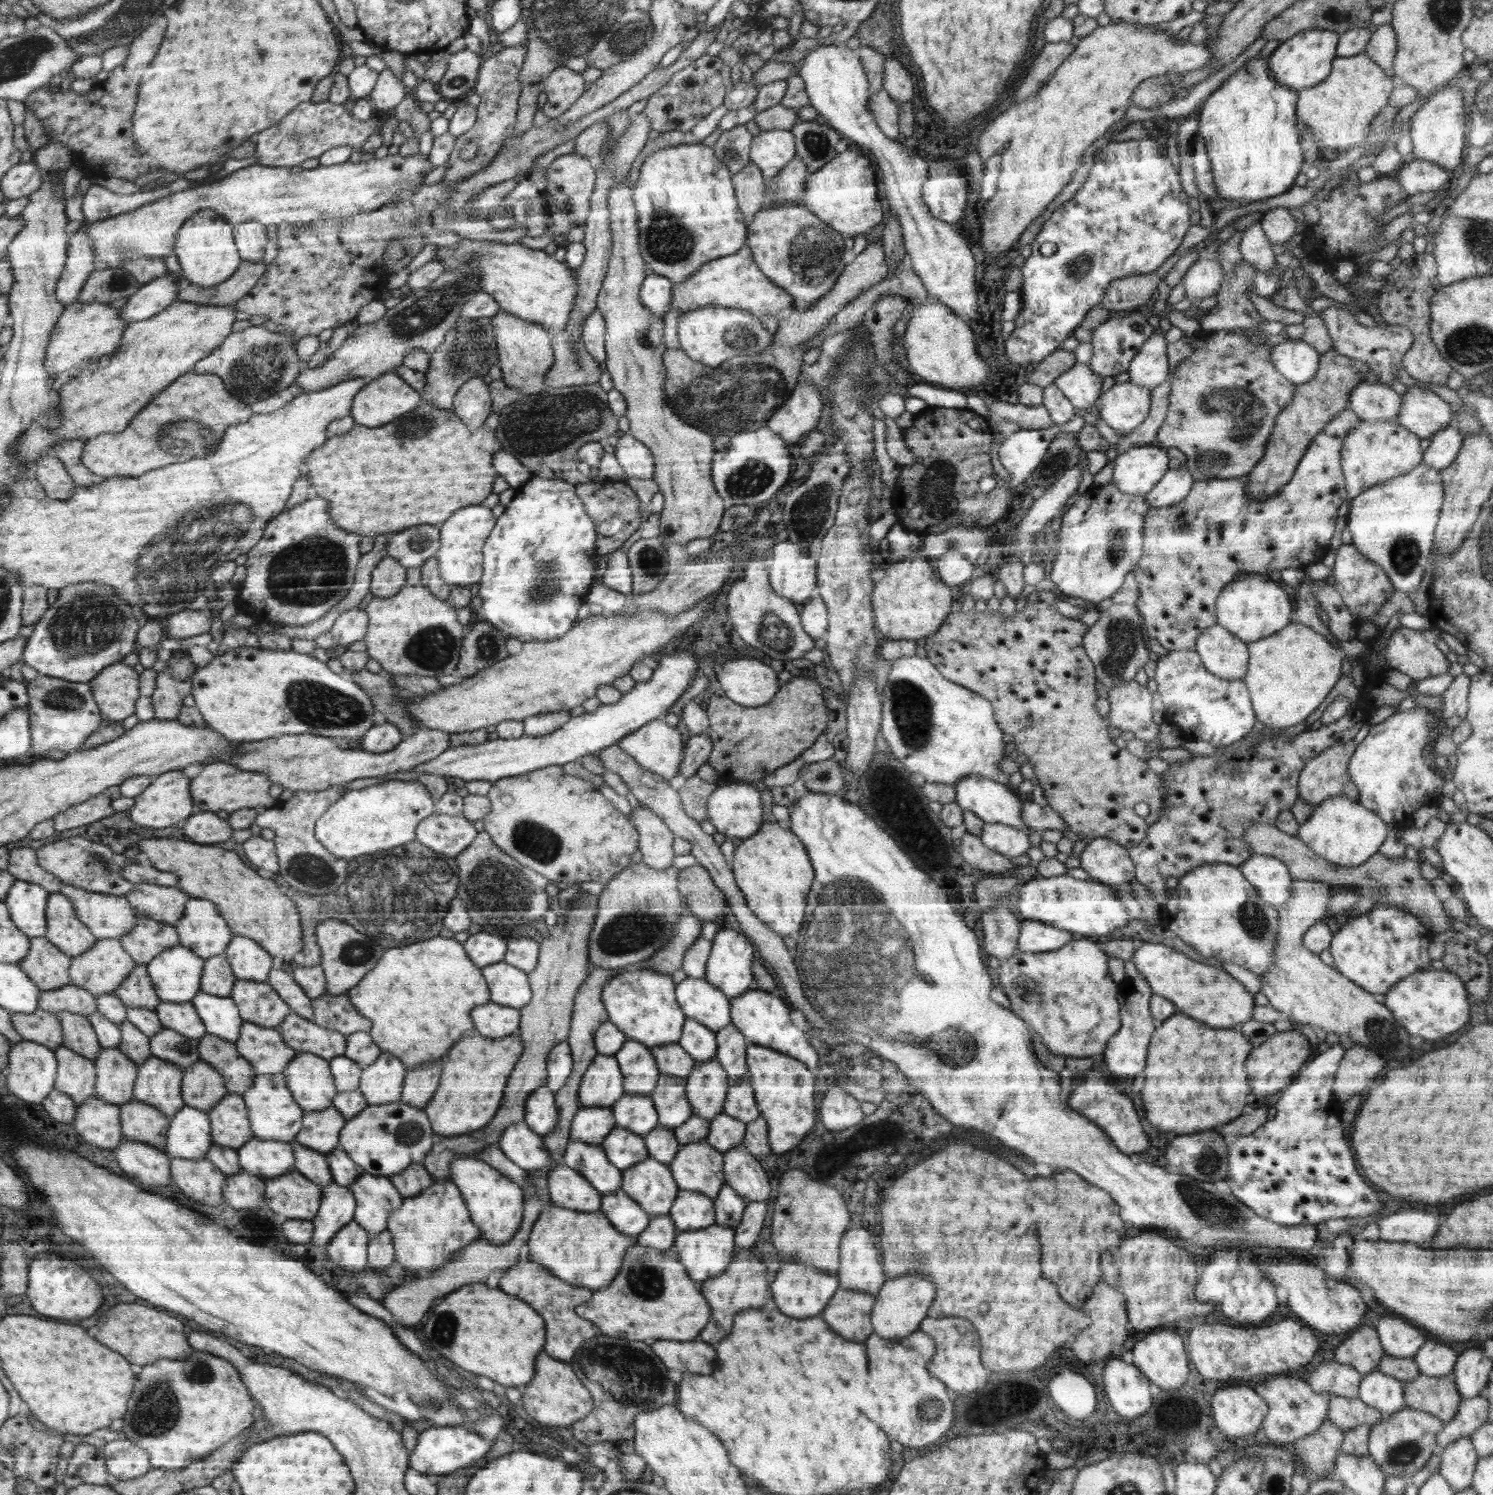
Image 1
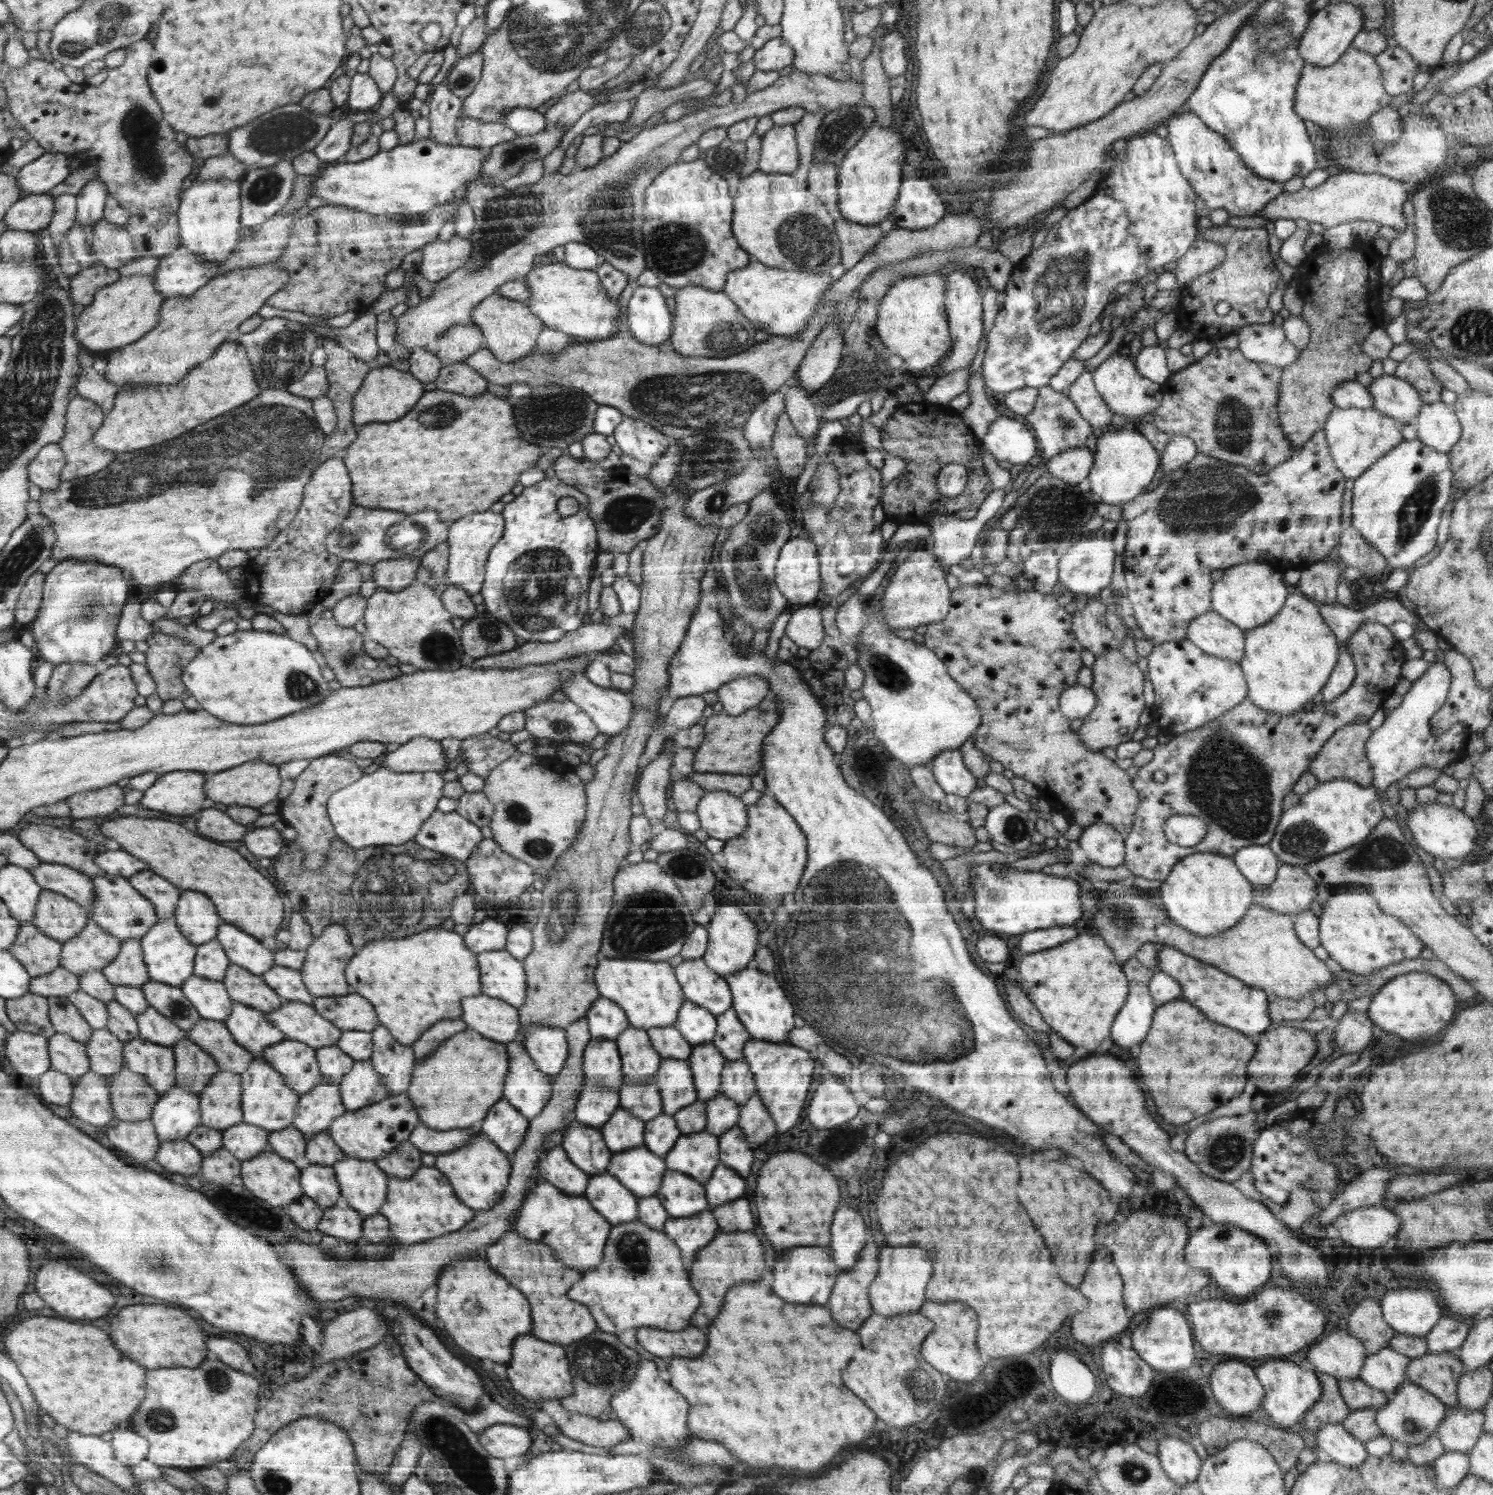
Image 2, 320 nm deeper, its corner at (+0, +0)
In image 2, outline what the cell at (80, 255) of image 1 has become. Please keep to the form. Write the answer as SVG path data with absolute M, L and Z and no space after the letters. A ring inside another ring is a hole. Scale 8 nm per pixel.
M92 179L78 192L76 223L93 225L103 218L103 208L109 196L105 184L99 179Z

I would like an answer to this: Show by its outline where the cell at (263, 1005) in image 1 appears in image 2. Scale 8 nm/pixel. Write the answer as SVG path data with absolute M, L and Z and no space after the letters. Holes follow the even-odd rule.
M230 963L221 980L234 1003L255 1007L265 1014L278 1010L284 1004L282 996L264 982L262 975L252 974L243 966Z

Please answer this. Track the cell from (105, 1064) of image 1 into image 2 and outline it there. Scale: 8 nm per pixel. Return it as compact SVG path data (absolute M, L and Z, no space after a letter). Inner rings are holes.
M108 1029L94 1030L86 1047L91 1061L90 1072L112 1077L125 1068L125 1044Z

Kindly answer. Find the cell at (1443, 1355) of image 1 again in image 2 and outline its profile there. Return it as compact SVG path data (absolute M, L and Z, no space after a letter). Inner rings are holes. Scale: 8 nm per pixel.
M1441 1316L1439 1321L1426 1334L1428 1354L1444 1354L1444 1352L1458 1351L1464 1339L1470 1332L1470 1326L1462 1322L1458 1316Z

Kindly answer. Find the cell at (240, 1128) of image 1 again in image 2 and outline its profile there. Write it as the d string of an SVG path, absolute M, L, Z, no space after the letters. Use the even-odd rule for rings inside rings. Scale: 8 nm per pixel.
M219 1071L199 1093L202 1124L221 1131L243 1121L242 1076Z

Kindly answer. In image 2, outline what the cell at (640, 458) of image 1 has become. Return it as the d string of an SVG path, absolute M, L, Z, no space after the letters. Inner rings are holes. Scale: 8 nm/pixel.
M625 417L613 434L622 452L642 462L659 461L676 439L664 435L655 427L631 417Z

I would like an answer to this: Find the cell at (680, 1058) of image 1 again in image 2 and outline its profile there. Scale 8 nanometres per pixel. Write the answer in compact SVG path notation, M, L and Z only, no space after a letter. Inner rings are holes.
M675 1025L648 1029L647 1033L650 1035L652 1046L664 1058L688 1060L694 1052L694 1045L683 1037L683 1033Z

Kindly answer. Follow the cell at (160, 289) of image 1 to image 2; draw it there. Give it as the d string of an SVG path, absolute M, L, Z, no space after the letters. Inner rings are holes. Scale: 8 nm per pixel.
M180 246L159 258L154 272L155 287L166 299L178 295L190 296L220 274L219 266L220 263L202 260L188 248Z

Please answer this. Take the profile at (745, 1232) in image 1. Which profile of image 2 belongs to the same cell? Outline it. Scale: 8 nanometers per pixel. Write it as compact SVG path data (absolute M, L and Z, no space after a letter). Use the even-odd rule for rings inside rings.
M744 1196L709 1209L718 1221L721 1232L752 1231L754 1229L754 1216L750 1211L750 1202Z

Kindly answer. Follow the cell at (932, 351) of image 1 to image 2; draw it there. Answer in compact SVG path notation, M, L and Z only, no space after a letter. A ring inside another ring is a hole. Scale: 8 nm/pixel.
M926 273L896 281L882 298L878 307L875 331L889 354L903 358L908 370L924 370L944 360L953 348L946 322L947 278L941 273Z

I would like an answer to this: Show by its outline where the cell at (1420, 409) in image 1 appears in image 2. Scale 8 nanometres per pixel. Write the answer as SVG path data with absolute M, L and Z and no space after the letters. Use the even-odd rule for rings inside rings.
M1383 374L1367 387L1374 399L1375 410L1384 416L1394 418L1400 424L1411 424L1424 406L1420 394L1412 384L1396 375Z

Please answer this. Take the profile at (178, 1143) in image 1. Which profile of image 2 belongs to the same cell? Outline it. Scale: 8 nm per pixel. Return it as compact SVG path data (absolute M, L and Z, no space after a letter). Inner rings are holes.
M174 1086L170 1092L160 1095L159 1102L154 1106L154 1114L150 1120L155 1125L160 1140L178 1141L188 1137L200 1124L202 1124L202 1110L199 1093L184 1090L183 1087Z

